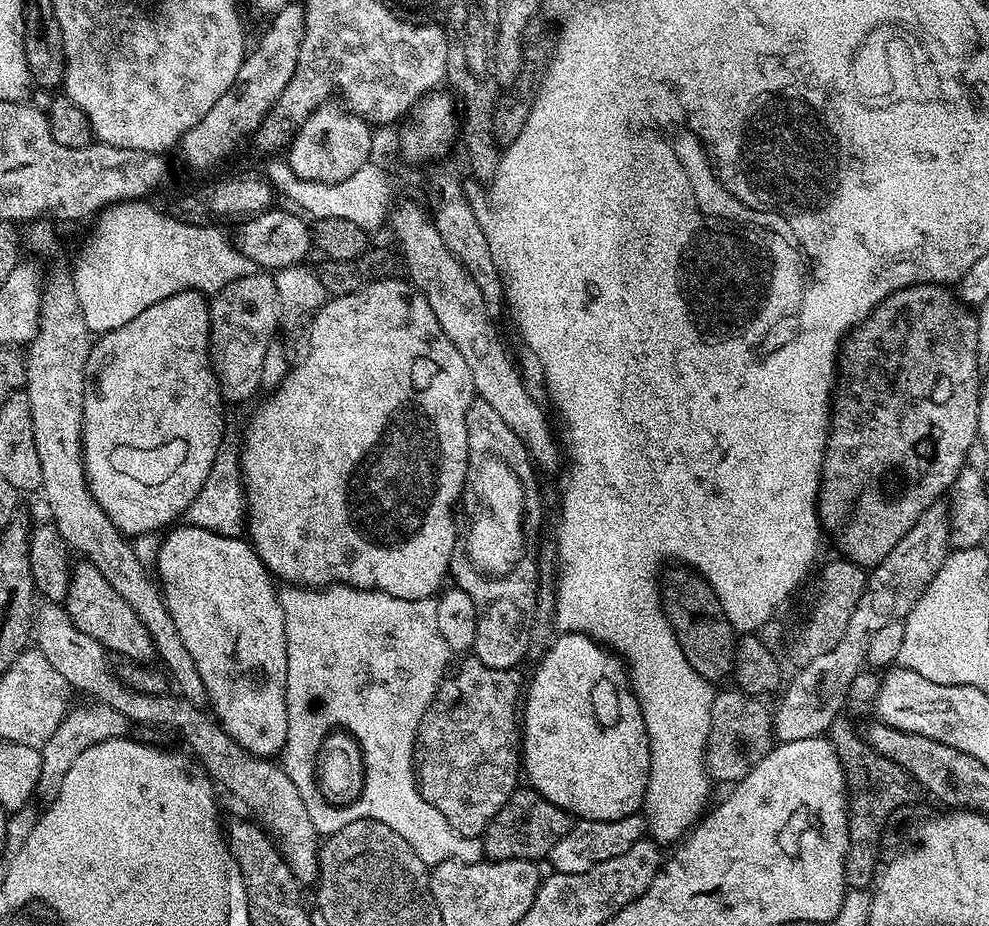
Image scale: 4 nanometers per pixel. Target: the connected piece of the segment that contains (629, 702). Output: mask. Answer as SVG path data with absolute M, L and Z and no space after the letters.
M565 632L557 635L543 656L539 657L536 673L532 681L527 681L526 695L522 700L522 772L527 783L542 798L554 802L562 810L566 810L574 818L581 820L617 820L627 816L637 815L641 811L648 775L650 774L650 746L646 734L646 722L642 718L640 703L636 695L632 693L632 685L628 679L628 673L621 657L613 654L605 645L595 641L590 636L583 636L577 632Z

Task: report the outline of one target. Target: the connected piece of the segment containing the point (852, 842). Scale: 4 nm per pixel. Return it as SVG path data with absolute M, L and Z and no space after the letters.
M837 718L830 729L834 750L844 767L844 781L848 787L848 853L844 859L844 883L849 889L871 889L877 875L876 863L882 857L880 839L890 814L907 804L925 799L920 783L898 762L876 753L865 737L845 718Z

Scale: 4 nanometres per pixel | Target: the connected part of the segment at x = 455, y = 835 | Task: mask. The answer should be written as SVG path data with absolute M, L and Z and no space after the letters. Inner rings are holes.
M329 584L326 588L284 586L279 589L278 595L286 618L286 742L278 760L284 769L284 773L288 775L290 782L294 782L295 789L302 796L302 802L306 804L306 814L310 814L310 822L314 822L314 830L321 837L327 838L333 836L338 830L342 830L342 826L350 826L350 822L355 820L377 820L386 826L390 826L390 830L394 830L394 834L398 834L398 838L406 841L414 850L414 854L418 854L418 858L422 858L422 862L426 865L435 866L442 863L443 860L457 860L463 864L477 864L478 861L485 859L483 839L480 836L464 836L458 830L454 830L454 826L450 826L450 822L446 822L442 813L434 806L430 806L430 802L426 802L426 798L422 798L420 788L416 784L414 753L418 726L422 722L426 710L436 699L436 692L442 687L442 681L449 671L448 659L450 659L450 653L445 640L442 639L442 633L438 631L436 600L432 598L426 600L394 598L385 592L377 592L371 588L352 588L349 584ZM337 730L343 730L351 735L359 744L361 754L364 757L364 788L352 804L344 807L331 805L319 793L316 776L314 775L317 771L317 756L323 740L327 738L329 733Z

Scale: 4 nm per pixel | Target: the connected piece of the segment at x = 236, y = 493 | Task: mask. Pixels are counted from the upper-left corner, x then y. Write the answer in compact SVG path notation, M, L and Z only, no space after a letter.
M229 423L224 430L224 439L220 441L218 446L214 466L210 466L210 474L206 474L206 482L202 482L202 490L188 508L187 523L223 536L243 537L245 535L246 497L244 494L244 475L240 469L241 447L241 425Z

